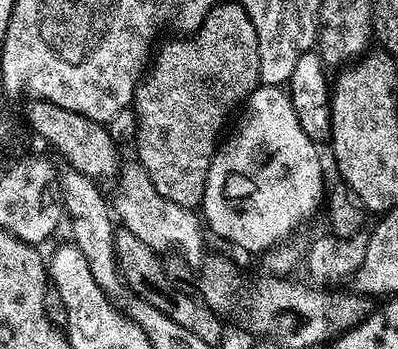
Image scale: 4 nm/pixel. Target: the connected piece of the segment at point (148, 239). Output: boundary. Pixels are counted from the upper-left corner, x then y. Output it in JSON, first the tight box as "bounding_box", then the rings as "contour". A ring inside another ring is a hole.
{"bounding_box":[115,166,205,264],"contour":[[[126,166],[119,175],[121,185],[117,193],[117,207],[115,203],[115,215],[120,226],[129,234],[139,237],[139,241],[143,241],[143,245],[147,245],[155,252],[174,251],[175,254],[182,255],[187,262],[200,264],[203,259],[201,250],[205,247],[205,239],[201,236],[203,223],[198,212],[196,215],[195,212],[180,207],[175,200],[168,199],[153,184],[152,177],[154,178],[154,176],[144,166],[132,166],[129,168]]]}

